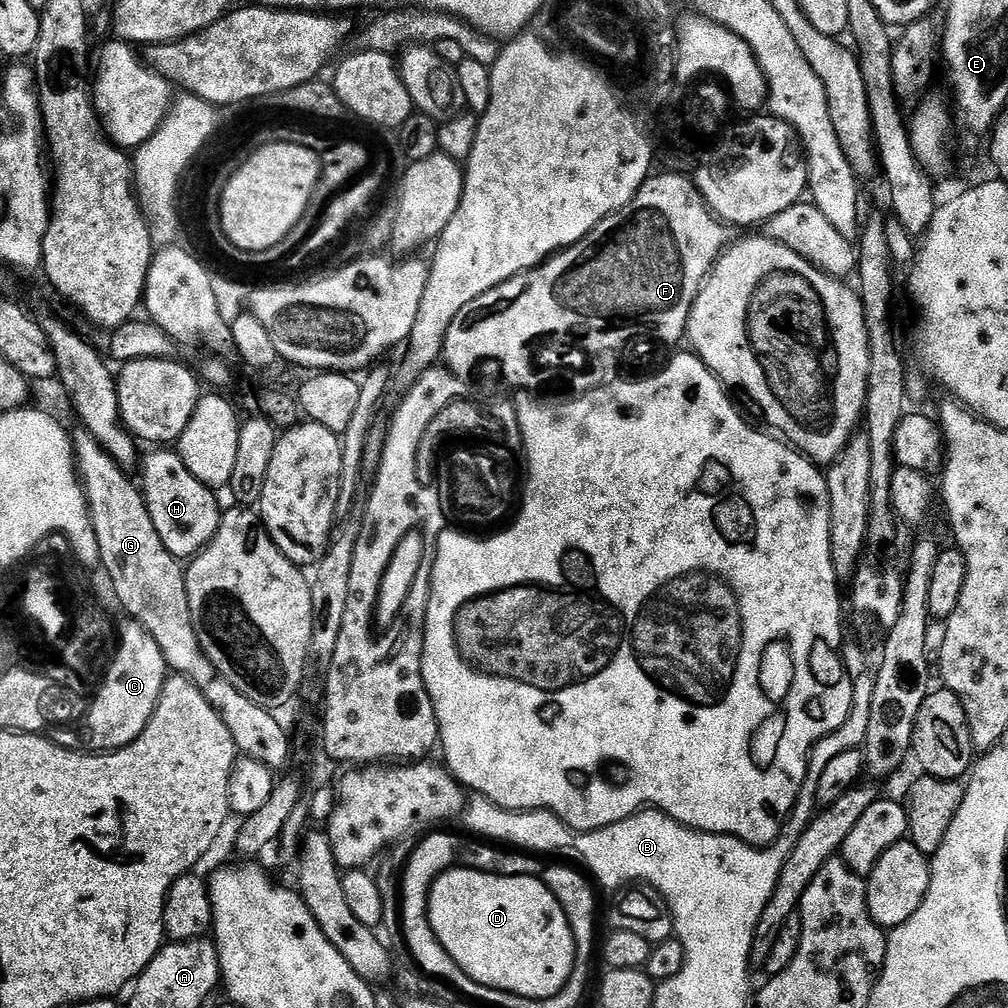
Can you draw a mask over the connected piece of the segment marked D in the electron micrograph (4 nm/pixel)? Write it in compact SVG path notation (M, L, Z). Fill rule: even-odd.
M451 868L433 883L428 916L450 958L482 986L545 1000L561 992L572 976L576 939L558 898L539 875L495 876Z

